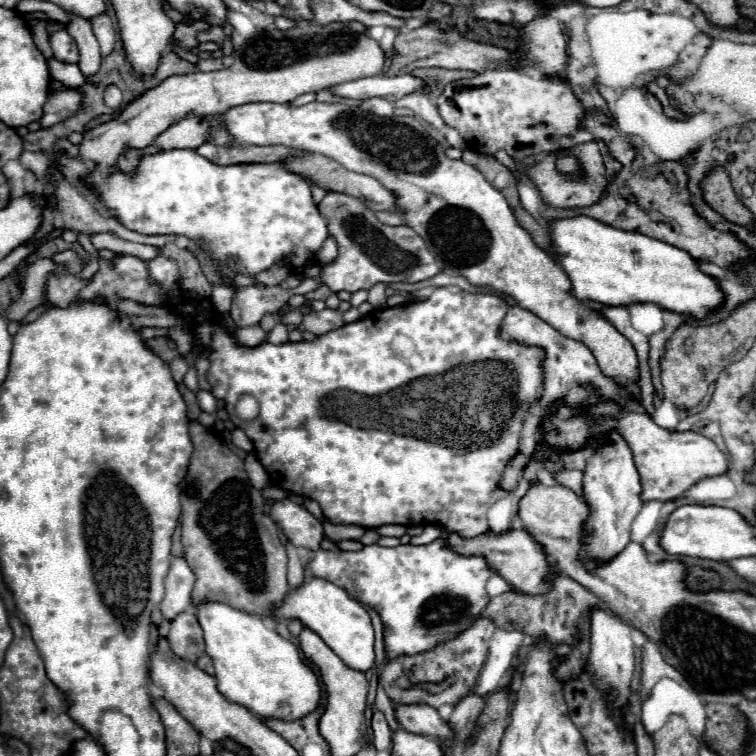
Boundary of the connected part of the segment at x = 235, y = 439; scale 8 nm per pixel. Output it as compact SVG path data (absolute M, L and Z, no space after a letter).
M235 428L232 431L232 443L234 444L234 446L240 448L240 450L244 450L244 452L247 453L250 453L254 450L252 441L240 428Z

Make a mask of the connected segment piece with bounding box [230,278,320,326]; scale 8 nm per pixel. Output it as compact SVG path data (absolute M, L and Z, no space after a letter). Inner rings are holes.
M304 278L300 282L300 286L296 288L282 288L282 286L244 286L244 288L236 288L234 290L234 300L232 300L232 308L230 308L230 318L234 320L236 326L252 326L252 324L258 324L260 318L264 314L276 314L292 294L308 294L312 290L318 288L318 280L314 278Z

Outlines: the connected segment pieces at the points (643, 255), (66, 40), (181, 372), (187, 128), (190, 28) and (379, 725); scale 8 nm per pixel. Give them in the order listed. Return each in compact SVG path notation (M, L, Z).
M574 216L552 220L548 226L550 232L550 254L562 266L566 276L570 278L570 294L582 302L600 302L606 306L628 306L634 302L654 302L664 310L690 314L694 318L704 318L710 310L718 308L724 302L724 294L720 292L716 280L704 274L698 268L698 262L688 256L688 252L678 250L660 240L648 238L640 232L618 230L590 216Z
M62 28L50 34L50 46L54 52L54 58L60 62L78 62L78 48L72 36Z
M178 357L170 363L170 369L176 383L182 383L189 367L188 363L182 357Z
M188 116L180 120L178 124L172 124L164 134L156 138L156 144L162 146L162 150L172 148L198 148L208 140L208 130L212 128L208 124L210 118L200 116Z
M186 18L186 24L178 24L176 28L176 44L182 46L184 50L190 50L194 46L198 46L198 40L196 40L196 32L198 30L206 30L208 24L204 24L204 20L190 20Z
M376 708L372 714L372 732L374 732L374 748L376 750L388 750L388 744L392 744L392 730L388 728L384 714Z

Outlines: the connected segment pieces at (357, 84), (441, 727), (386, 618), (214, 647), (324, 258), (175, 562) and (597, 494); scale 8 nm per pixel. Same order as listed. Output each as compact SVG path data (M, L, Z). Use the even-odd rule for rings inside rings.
M378 74L378 76L370 76L370 78L352 80L352 82L342 82L342 84L330 86L328 90L332 94L344 96L344 98L364 100L364 98L380 96L390 102L396 102L400 96L406 96L408 92L424 92L424 88L426 88L426 84L420 78L414 78L410 74L404 74L404 76Z
M396 704L394 716L398 724L408 732L426 734L436 740L438 738L448 740L448 736L452 736L452 730L448 728L448 724L440 720L440 714L436 712L436 708L428 704Z
M443 530L441 535L426 546L406 544L384 548L372 544L358 552L312 550L304 566L304 576L330 580L344 588L350 598L374 608L384 624L384 650L388 660L434 650L438 644L464 632L466 618L478 618L490 602L486 592L490 578L488 564L480 556L456 556L456 552L448 552L448 532Z
M202 602L194 606L194 614L202 626L204 642L206 642L206 654L212 658L214 670L216 670L216 682L220 694L224 694L228 700L246 706L248 710L254 710L258 716L276 716L284 720L298 720L300 716L306 716L308 712L314 712L320 702L320 684L316 674L302 662L298 648L282 638L278 632L274 632L276 622L270 617L250 614L238 608L232 608L224 602Z
M328 237L323 244L318 256L316 257L320 264L326 264L336 258L338 254L338 246L332 237Z
M172 558L168 576L166 576L166 596L160 604L160 612L166 620L174 620L178 614L190 610L194 576L184 558Z
M618 432L610 434L610 444L600 446L588 460L584 470L584 502L588 504L588 518L582 530L582 564L606 564L616 558L630 542L630 526L642 508L640 478L632 460L632 450Z

